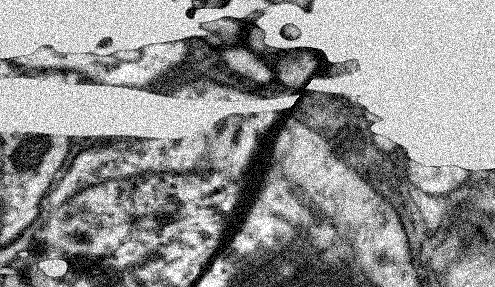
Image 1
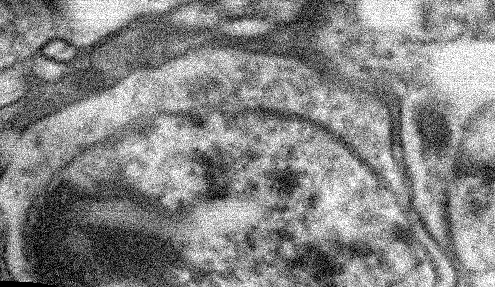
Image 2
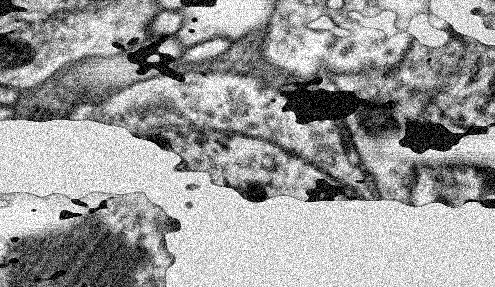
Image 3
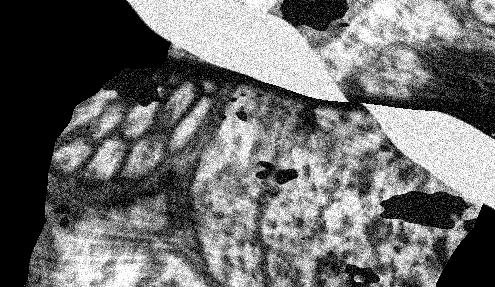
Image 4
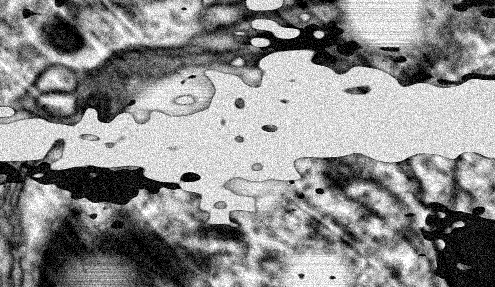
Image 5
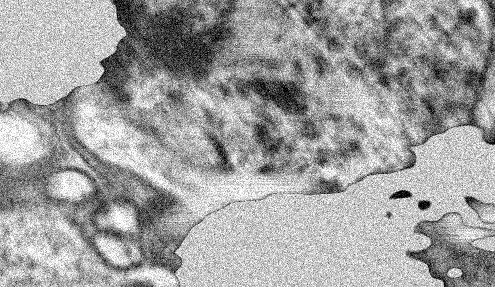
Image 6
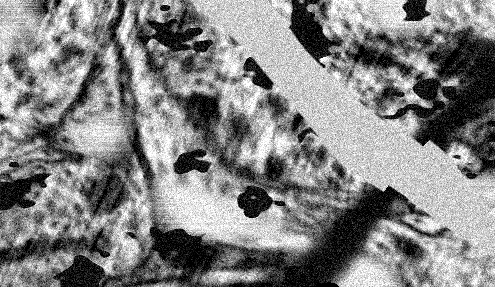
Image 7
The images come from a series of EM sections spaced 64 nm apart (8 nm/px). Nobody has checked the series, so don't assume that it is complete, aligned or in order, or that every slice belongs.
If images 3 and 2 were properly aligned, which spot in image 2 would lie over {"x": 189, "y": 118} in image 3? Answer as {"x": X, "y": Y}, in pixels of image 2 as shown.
{"x": 241, "y": 96}

